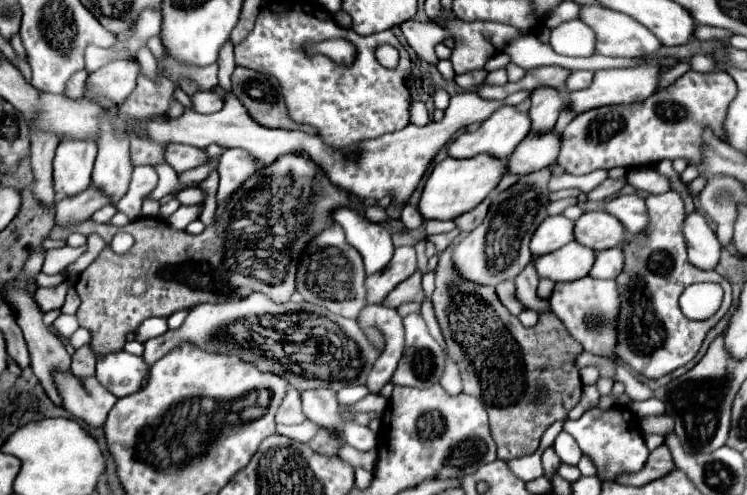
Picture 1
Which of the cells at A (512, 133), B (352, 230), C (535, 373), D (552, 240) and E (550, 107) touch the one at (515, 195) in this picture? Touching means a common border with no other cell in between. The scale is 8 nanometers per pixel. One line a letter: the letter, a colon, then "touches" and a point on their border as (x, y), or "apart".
A: apart
B: apart
C: touches (462, 275)
D: touches (533, 234)
E: apart

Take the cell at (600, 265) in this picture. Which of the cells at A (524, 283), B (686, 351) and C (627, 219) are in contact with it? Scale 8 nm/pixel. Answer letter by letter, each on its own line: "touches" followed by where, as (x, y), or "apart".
A: apart
B: touches (623, 261)
C: apart

